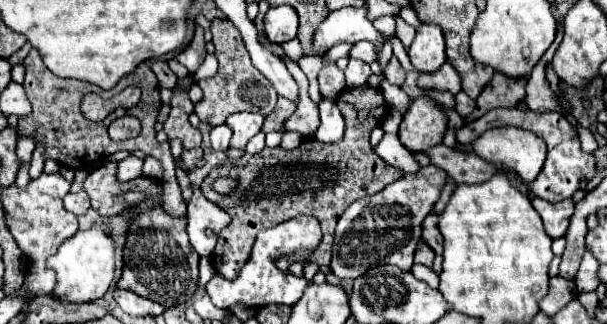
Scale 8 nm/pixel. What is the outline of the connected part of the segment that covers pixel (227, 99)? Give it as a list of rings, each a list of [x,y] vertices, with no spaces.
[[[213,20],[211,32],[219,70],[213,78],[199,82],[199,88],[203,90],[203,100],[195,104],[195,114],[199,116],[199,120],[209,126],[217,126],[223,124],[229,114],[235,112],[257,112],[261,116],[271,114],[277,102],[277,92],[269,84],[269,80],[251,64],[239,30],[229,20]]]

